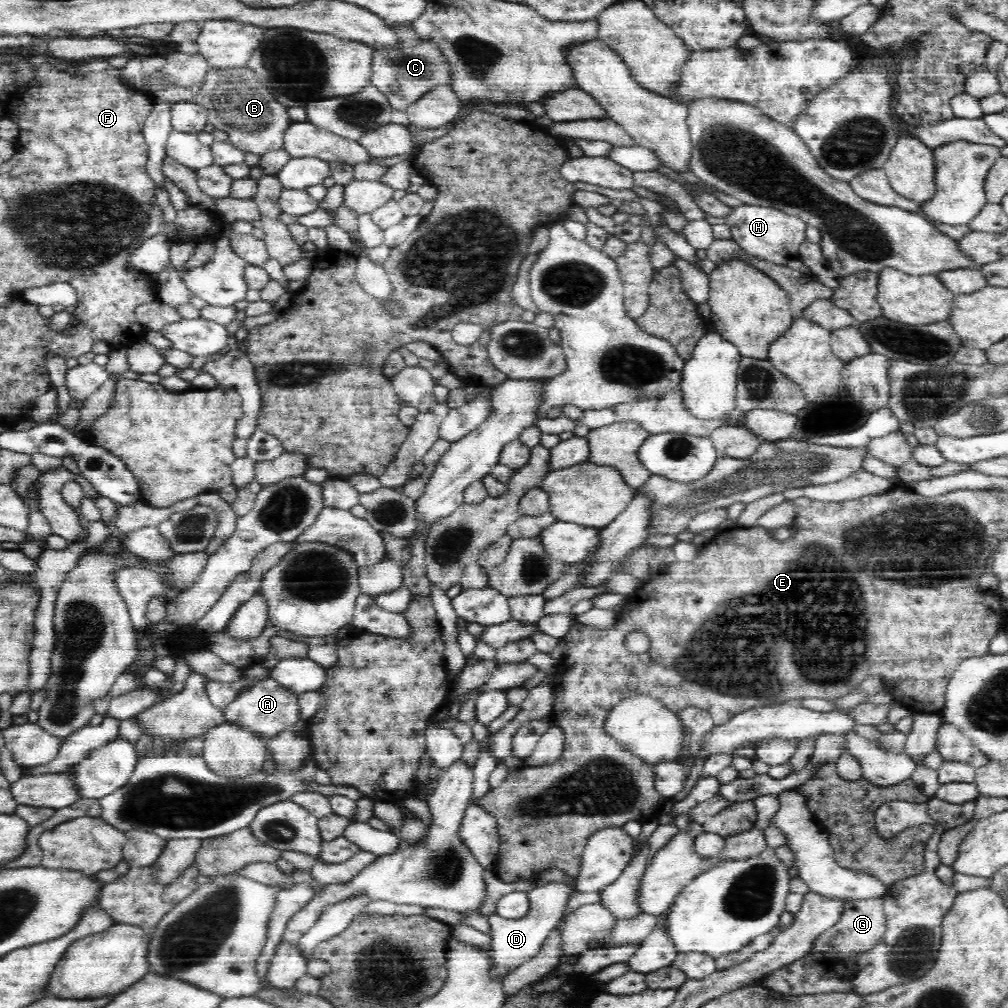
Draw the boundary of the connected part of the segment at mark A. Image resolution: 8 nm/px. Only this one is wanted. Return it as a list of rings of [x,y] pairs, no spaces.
[[[268,676],[259,683],[252,683],[249,687],[242,689],[233,701],[223,708],[223,715],[226,721],[248,732],[256,733],[256,736],[267,741],[267,738],[292,729],[292,726],[301,720],[298,698],[294,691],[285,689]]]

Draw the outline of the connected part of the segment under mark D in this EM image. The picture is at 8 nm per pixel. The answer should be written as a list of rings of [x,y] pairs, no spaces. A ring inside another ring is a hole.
[[[549,883],[527,893],[529,909],[526,916],[515,919],[505,919],[496,913],[486,916],[490,925],[489,960],[491,960],[491,969],[489,972],[491,972],[491,976],[504,978],[514,972],[518,966],[522,966],[524,962],[532,960],[540,952],[548,934],[556,929],[556,924],[561,919],[572,894],[574,894],[574,889],[570,883]]]

